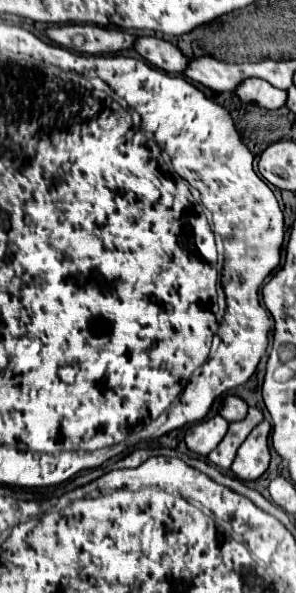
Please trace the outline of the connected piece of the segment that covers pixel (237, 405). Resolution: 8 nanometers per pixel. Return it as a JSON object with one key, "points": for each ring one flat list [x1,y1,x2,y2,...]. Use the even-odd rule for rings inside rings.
{"points":[[228,395,220,407,220,415,226,419,226,421,242,421,246,417,246,411,248,411,248,405,236,397,236,395]]}

